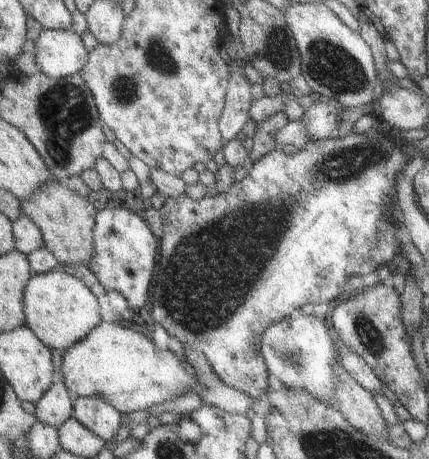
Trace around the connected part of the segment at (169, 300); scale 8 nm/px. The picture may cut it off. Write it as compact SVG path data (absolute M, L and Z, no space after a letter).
M375 128L370 133L348 133L343 137L310 140L295 154L285 154L280 147L267 152L250 166L249 173L230 187L225 193L205 195L198 199L189 197L186 192L177 197L168 197L159 213L163 218L163 233L159 238L159 258L152 279L149 296L152 296L152 318L154 322L164 327L168 334L175 336L184 346L202 352L208 359L215 372L215 376L222 379L228 386L247 394L251 399L263 397L269 387L269 372L266 361L262 356L260 337L267 326L276 321L298 313L298 309L306 303L312 305L322 302L329 303L342 293L342 286L348 282L350 276L368 274L379 266L389 264L399 250L396 228L400 226L391 220L396 210L395 182L397 174L406 168L410 162L390 138L381 135L383 128Z

